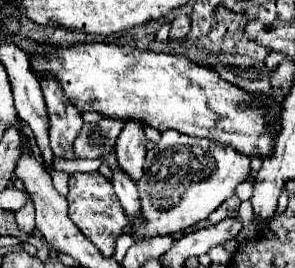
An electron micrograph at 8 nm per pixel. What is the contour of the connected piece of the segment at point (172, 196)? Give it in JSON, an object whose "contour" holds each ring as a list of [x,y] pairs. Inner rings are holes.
{"contour":[[[175,130],[161,134],[161,140],[147,154],[145,176],[137,182],[141,196],[141,216],[131,222],[133,236],[153,238],[163,234],[177,234],[199,220],[205,220],[227,198],[233,196],[237,184],[249,178],[249,158],[239,154],[233,146],[219,146],[205,138],[191,138]],[[161,180],[161,182],[155,182]]]}

